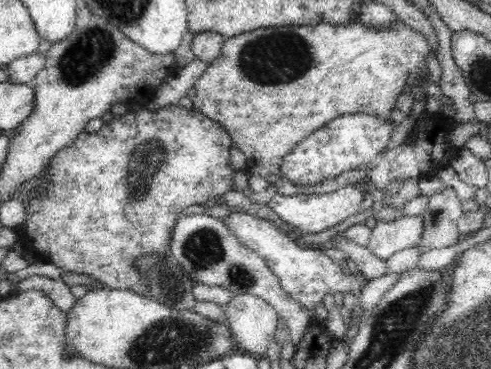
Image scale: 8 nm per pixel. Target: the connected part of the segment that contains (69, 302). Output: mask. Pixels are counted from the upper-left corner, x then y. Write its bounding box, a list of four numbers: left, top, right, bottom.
[16,275,76,313]

